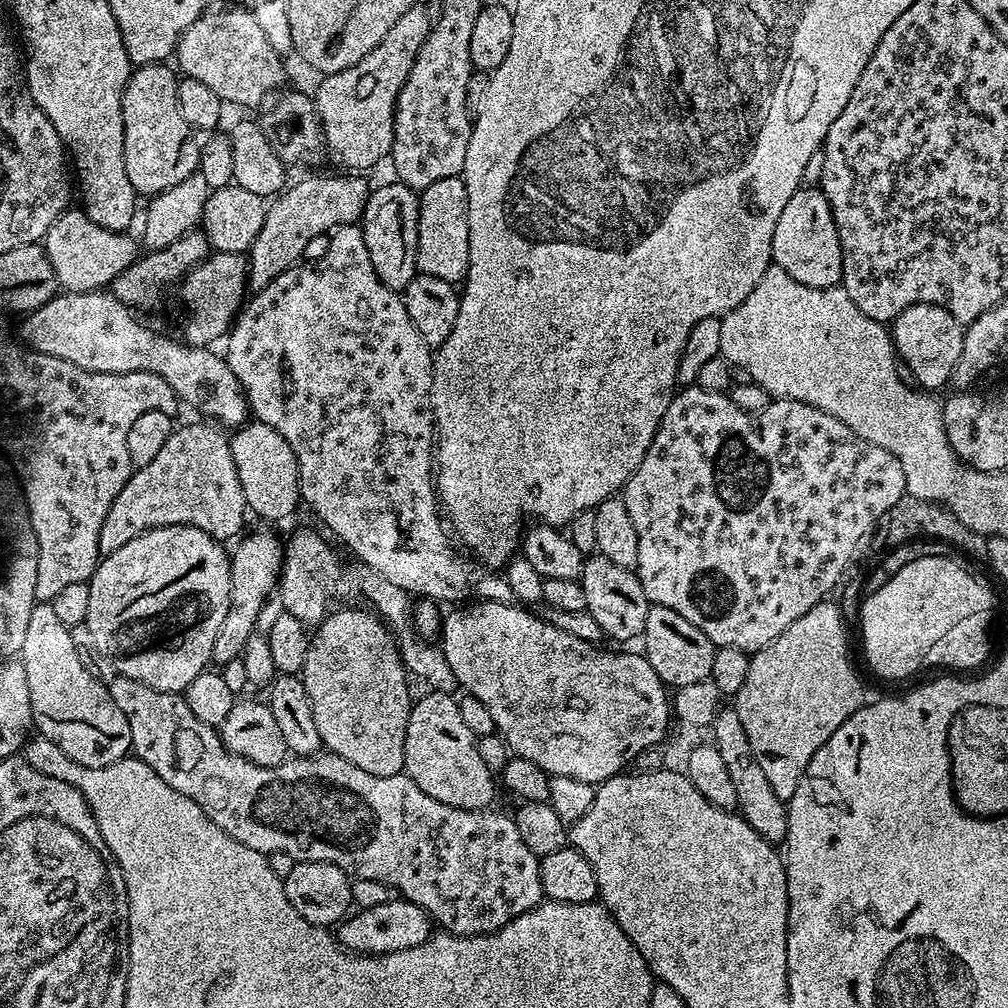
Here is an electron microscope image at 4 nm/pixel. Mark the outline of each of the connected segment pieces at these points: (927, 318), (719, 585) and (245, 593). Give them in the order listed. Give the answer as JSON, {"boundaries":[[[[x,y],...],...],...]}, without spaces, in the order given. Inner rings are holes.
{"boundaries":[[[[933,304],[910,306],[902,310],[902,314],[898,314],[890,324],[892,347],[899,363],[906,372],[908,367],[907,375],[924,390],[936,390],[932,388],[940,388],[955,377],[958,358],[962,358],[964,330],[965,325],[959,324],[954,314]]],[[[684,386],[673,396],[670,406],[666,406],[666,414],[662,414],[654,442],[650,442],[650,450],[646,450],[646,458],[638,462],[638,470],[634,470],[623,486],[622,499],[638,534],[638,566],[634,571],[642,582],[649,605],[666,606],[682,614],[686,622],[694,622],[694,626],[698,626],[698,630],[702,630],[702,634],[706,634],[706,638],[710,638],[717,648],[733,648],[751,654],[770,646],[770,642],[774,642],[774,638],[778,638],[790,622],[798,622],[802,614],[825,603],[831,592],[833,595],[834,589],[849,571],[848,563],[867,542],[872,527],[883,521],[890,506],[905,496],[907,490],[902,462],[898,462],[890,450],[882,450],[882,446],[866,442],[866,438],[854,434],[846,422],[838,422],[834,414],[826,414],[826,410],[818,410],[818,406],[776,398],[770,406],[766,406],[766,410],[750,414],[746,410],[738,410],[731,395]]],[[[256,532],[253,536],[245,535],[236,549],[231,549],[230,559],[230,606],[226,618],[214,637],[214,650],[211,663],[223,666],[228,662],[241,659],[246,642],[257,631],[256,623],[260,620],[260,611],[268,600],[268,595],[277,591],[280,583],[281,568],[284,565],[285,545],[268,532]]]]}

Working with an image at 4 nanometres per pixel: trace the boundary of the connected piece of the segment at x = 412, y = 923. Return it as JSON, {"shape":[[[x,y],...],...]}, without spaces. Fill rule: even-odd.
{"shape":[[[394,898],[383,906],[353,911],[334,932],[340,947],[361,956],[385,956],[398,950],[414,950],[414,946],[422,946],[433,934],[434,925],[428,912],[403,898]]]}

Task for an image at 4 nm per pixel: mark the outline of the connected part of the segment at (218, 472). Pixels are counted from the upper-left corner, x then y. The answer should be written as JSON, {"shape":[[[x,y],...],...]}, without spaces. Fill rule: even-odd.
{"shape":[[[200,423],[204,424],[184,424],[181,428],[179,425],[172,431],[170,438],[166,438],[166,446],[162,446],[161,452],[147,466],[133,471],[126,486],[122,486],[118,498],[114,498],[114,506],[110,506],[106,519],[102,521],[102,534],[98,534],[101,557],[114,554],[114,550],[126,546],[126,542],[134,542],[134,538],[150,530],[166,526],[185,524],[202,530],[221,542],[228,542],[231,536],[239,537],[245,531],[246,505],[242,482],[238,482],[238,470],[234,470],[234,454],[229,437],[211,423]]]}

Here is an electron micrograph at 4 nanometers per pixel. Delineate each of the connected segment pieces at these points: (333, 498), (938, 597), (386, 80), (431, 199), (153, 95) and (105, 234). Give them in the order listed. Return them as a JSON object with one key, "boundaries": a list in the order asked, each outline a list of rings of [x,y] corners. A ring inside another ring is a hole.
{"boundaries":[[[[341,224],[335,229],[332,238],[324,256],[318,257],[316,264],[310,265],[309,268],[287,268],[285,272],[278,274],[278,278],[274,278],[274,282],[270,282],[270,286],[259,289],[255,293],[256,297],[253,300],[251,297],[245,303],[242,314],[237,316],[226,337],[226,359],[230,370],[234,370],[234,378],[238,378],[244,388],[244,397],[248,400],[251,415],[259,423],[270,426],[270,430],[278,430],[278,434],[282,434],[282,438],[290,442],[290,450],[294,450],[294,458],[298,462],[301,501],[305,505],[308,503],[309,510],[353,552],[351,555],[357,561],[382,574],[382,577],[408,592],[412,598],[433,600],[440,606],[456,606],[473,598],[477,601],[493,600],[507,604],[513,597],[505,577],[493,569],[485,568],[475,559],[463,560],[448,541],[449,533],[442,519],[442,509],[434,483],[436,425],[432,419],[433,349],[428,348],[426,342],[422,342],[422,334],[414,330],[414,322],[410,322],[410,314],[406,314],[403,295],[399,291],[388,289],[374,272],[369,251],[363,242],[362,228],[356,224]]],[[[951,555],[927,556],[926,558],[914,558],[914,562],[906,562],[882,590],[868,592],[863,597],[859,608],[858,628],[860,636],[864,639],[864,656],[868,664],[880,676],[888,680],[904,680],[912,676],[927,661],[924,652],[934,646],[934,642],[940,645],[945,643],[946,636],[957,633],[960,622],[968,620],[964,616],[980,612],[990,606],[990,602],[998,602],[998,596],[974,576],[970,569],[963,568],[956,560],[951,560]]],[[[417,6],[406,10],[390,34],[362,62],[346,70],[329,72],[314,91],[316,113],[320,116],[322,144],[332,151],[332,156],[348,170],[372,168],[379,160],[389,159],[394,142],[394,114],[398,94],[414,66],[414,58],[422,50],[430,27],[430,12]]],[[[460,176],[441,178],[434,186],[419,193],[420,217],[417,218],[416,271],[421,276],[442,278],[442,282],[459,285],[468,275],[470,258],[470,226],[468,195]]],[[[164,62],[139,65],[126,82],[126,90],[122,94],[126,178],[130,178],[130,186],[134,186],[137,194],[144,198],[156,196],[162,190],[170,190],[170,186],[178,186],[178,182],[193,176],[200,167],[200,144],[191,140],[194,129],[186,122],[186,118],[182,118],[182,110],[178,110],[178,76],[168,66]]],[[[69,210],[50,226],[42,243],[50,258],[50,266],[54,266],[56,283],[64,292],[95,292],[107,289],[122,270],[136,263],[138,251],[130,237],[98,226],[82,210]]]]}

